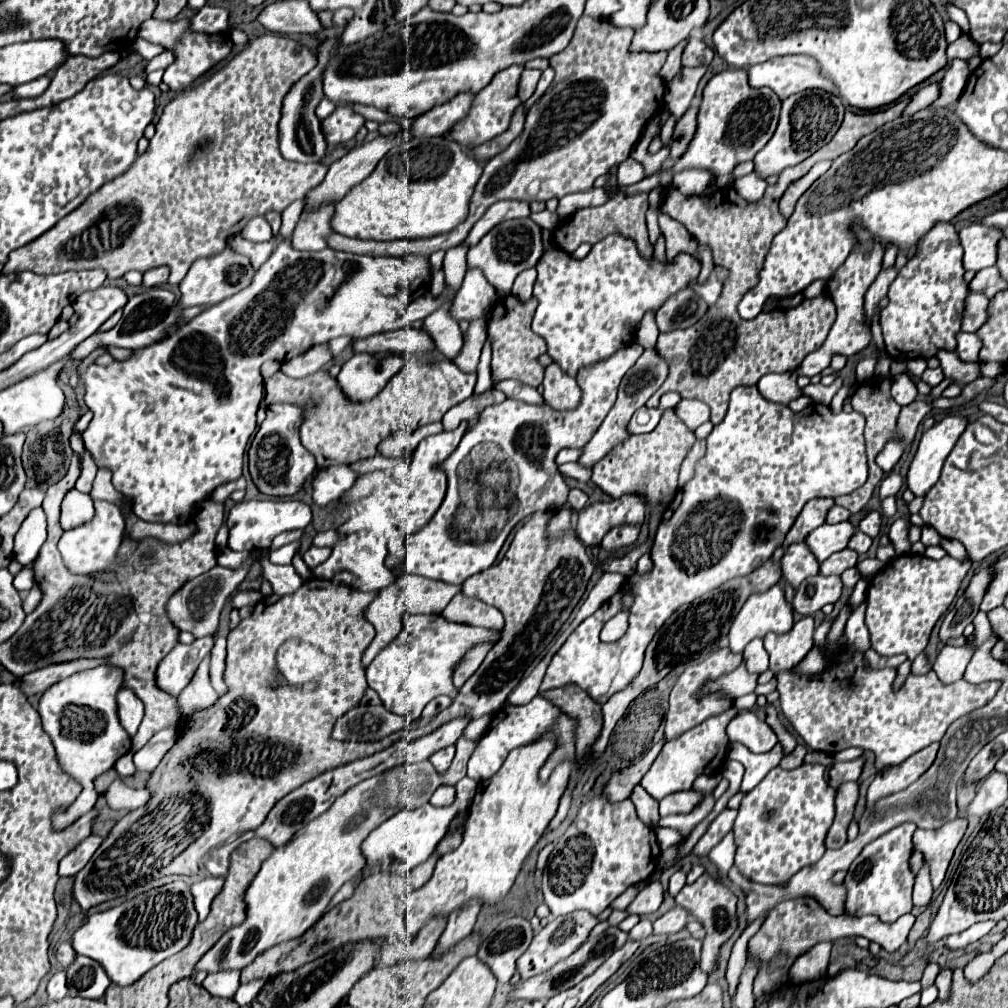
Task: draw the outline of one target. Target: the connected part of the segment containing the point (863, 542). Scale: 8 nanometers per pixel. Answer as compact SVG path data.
M857 530L855 536L849 540L849 548L855 550L855 552L859 552L859 554L865 554L865 552L869 550L869 546L871 546L871 538L865 536L865 534L861 534L859 530Z

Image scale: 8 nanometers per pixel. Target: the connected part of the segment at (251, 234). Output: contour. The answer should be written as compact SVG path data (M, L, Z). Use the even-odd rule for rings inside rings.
M255 216L253 220L249 220L249 224L241 230L241 236L249 242L267 242L273 238L271 226L263 216Z

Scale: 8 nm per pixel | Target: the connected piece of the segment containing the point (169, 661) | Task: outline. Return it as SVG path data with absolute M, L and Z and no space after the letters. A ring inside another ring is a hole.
M195 640L193 644L177 644L157 666L155 682L171 696L179 696L181 690L193 678L199 662L211 652L213 640Z

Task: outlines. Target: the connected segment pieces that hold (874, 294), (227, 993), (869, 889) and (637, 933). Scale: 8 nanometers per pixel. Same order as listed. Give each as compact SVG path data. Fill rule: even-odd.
M883 268L883 270L877 274L877 278L873 280L873 284L869 286L867 296L865 296L865 312L867 312L867 320L871 320L871 316L875 314L879 300L887 296L887 290L889 290L891 282L895 280L895 276L897 276L897 268L887 268L887 270Z
M221 970L203 980L205 990L217 998L233 998L239 988L239 970Z
M911 822L901 824L889 830L887 834L879 836L877 840L869 842L863 848L863 852L855 858L855 862L851 864L851 872L847 874L847 882L845 882L847 886L845 910L849 916L875 914L881 918L881 922L895 922L899 916L911 912L913 908L911 890L913 890L915 874L909 868L909 858L913 854L911 838L915 830L917 826Z
M643 916L641 922L629 932L629 938L633 938L633 940L643 940L643 938L647 938L651 932L653 932L653 924L651 924L649 918Z

